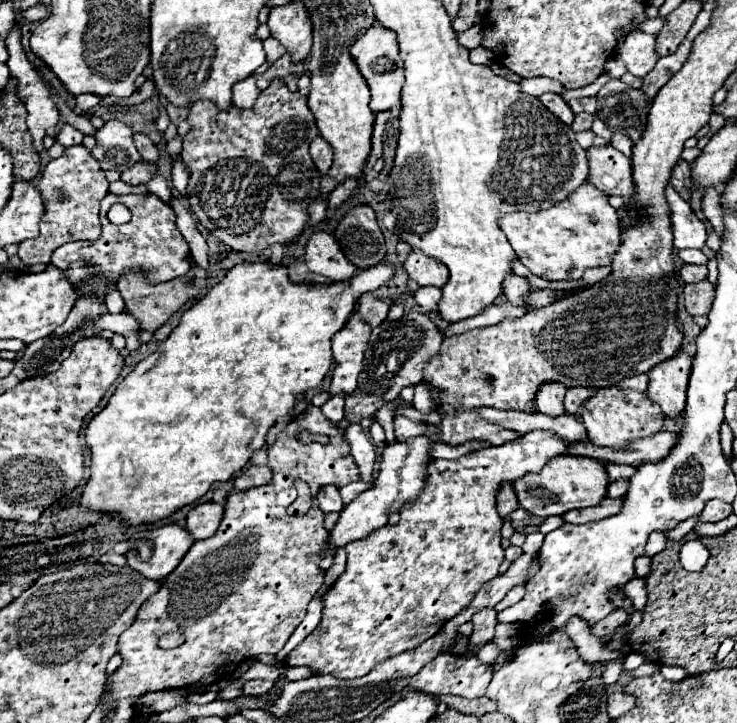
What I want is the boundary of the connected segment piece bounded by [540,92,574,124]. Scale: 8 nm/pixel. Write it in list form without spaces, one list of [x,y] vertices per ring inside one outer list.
[[[546,92],[546,94],[540,96],[540,102],[542,102],[550,112],[554,112],[564,124],[572,124],[572,120],[574,120],[574,112],[572,112],[570,106],[562,100],[560,94]]]

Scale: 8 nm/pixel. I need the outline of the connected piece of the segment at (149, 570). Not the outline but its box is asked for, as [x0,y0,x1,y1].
[126,524,194,580]

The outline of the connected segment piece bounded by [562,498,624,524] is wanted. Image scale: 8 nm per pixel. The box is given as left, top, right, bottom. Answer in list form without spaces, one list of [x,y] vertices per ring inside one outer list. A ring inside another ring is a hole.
[[[604,498],[604,502],[590,506],[590,508],[580,508],[580,510],[570,510],[562,518],[570,524],[586,524],[586,522],[596,522],[608,516],[614,516],[622,510],[624,498]]]

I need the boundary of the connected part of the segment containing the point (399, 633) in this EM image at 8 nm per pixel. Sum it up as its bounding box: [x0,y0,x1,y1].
[286,430,568,678]

